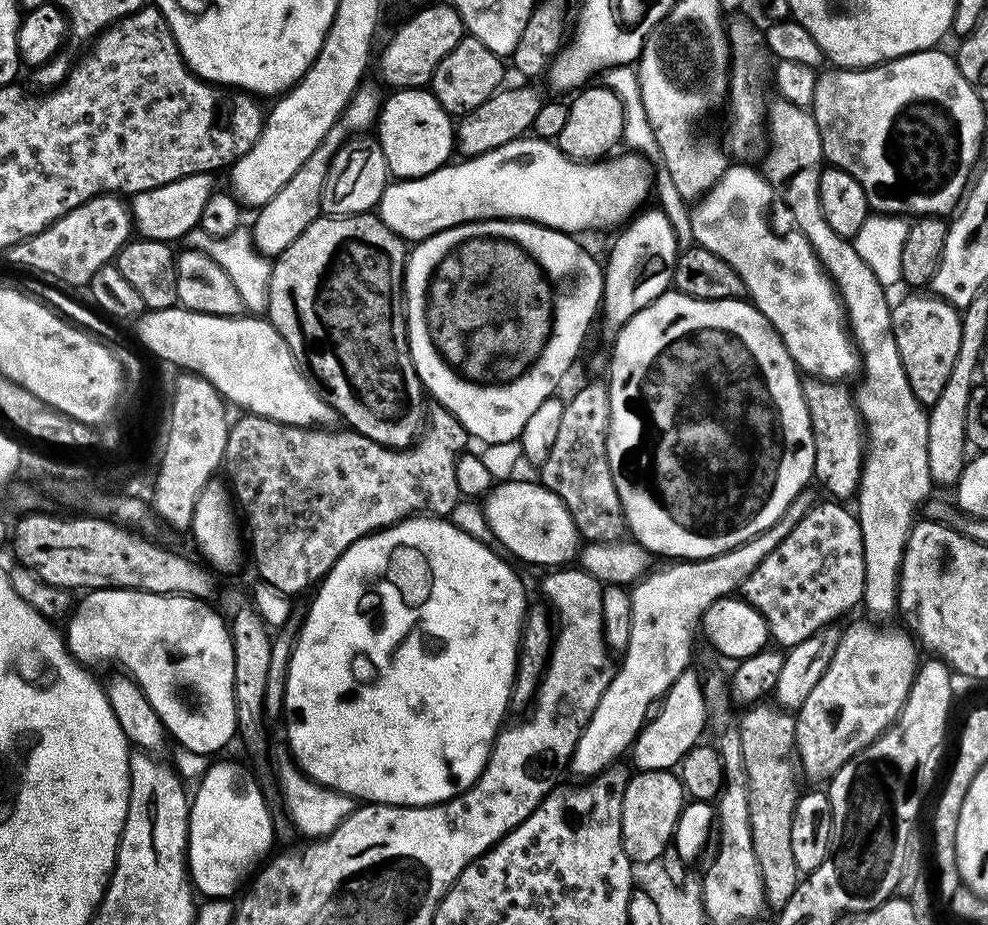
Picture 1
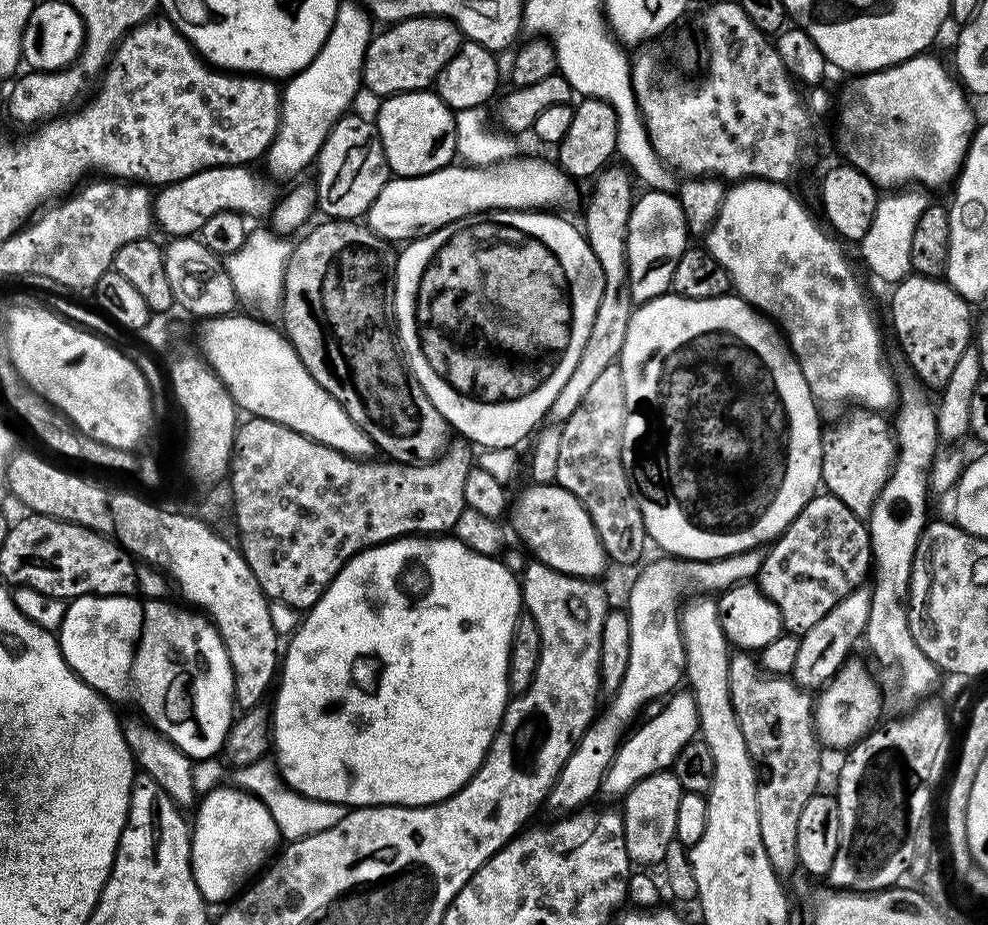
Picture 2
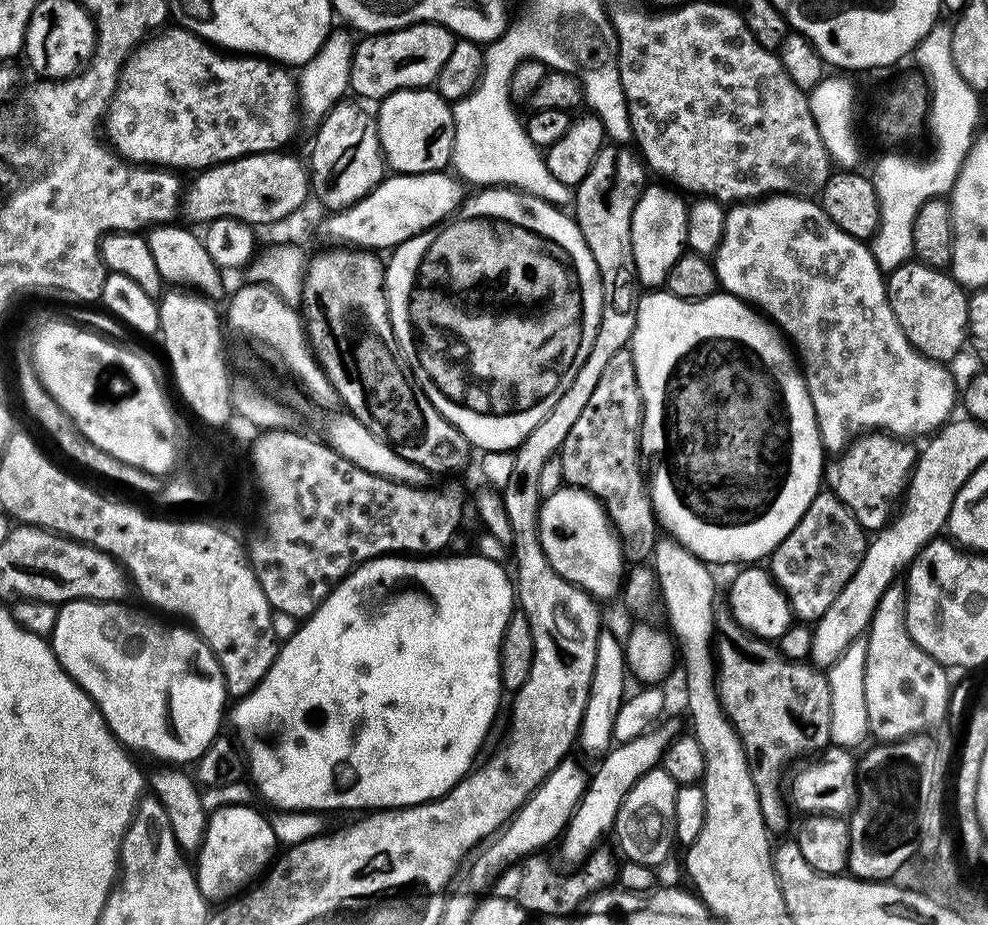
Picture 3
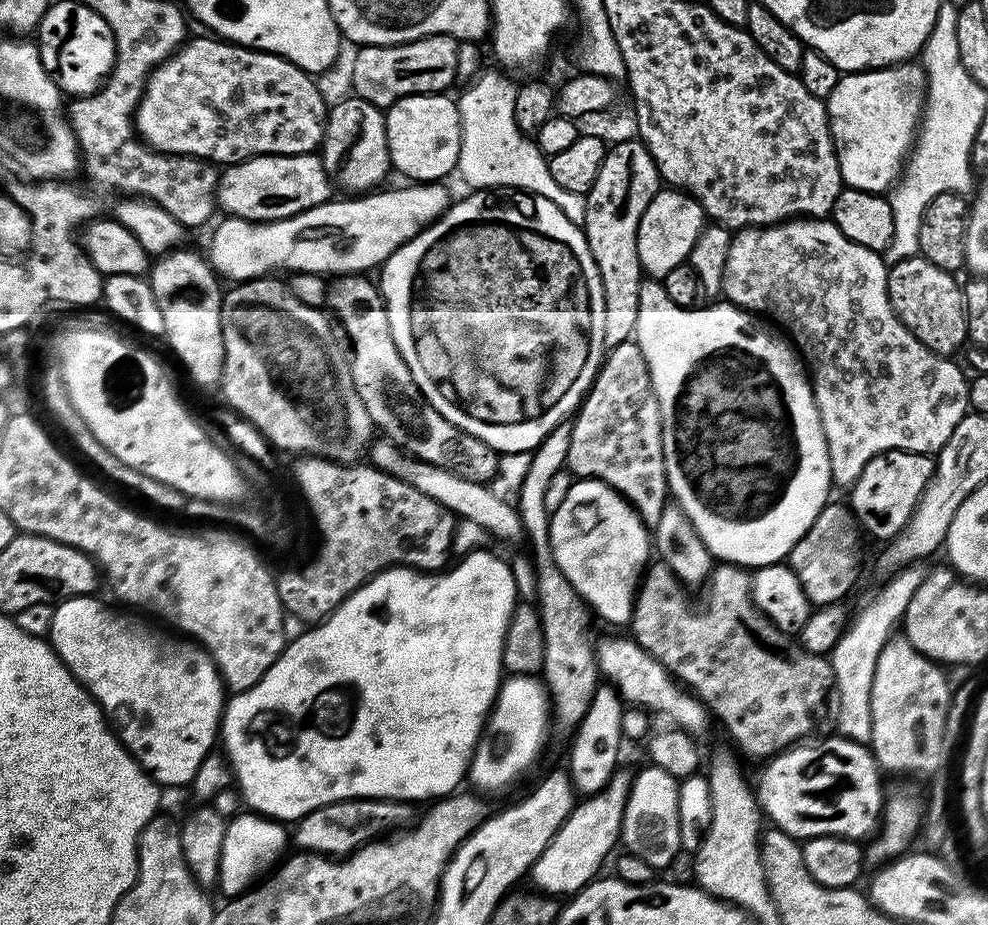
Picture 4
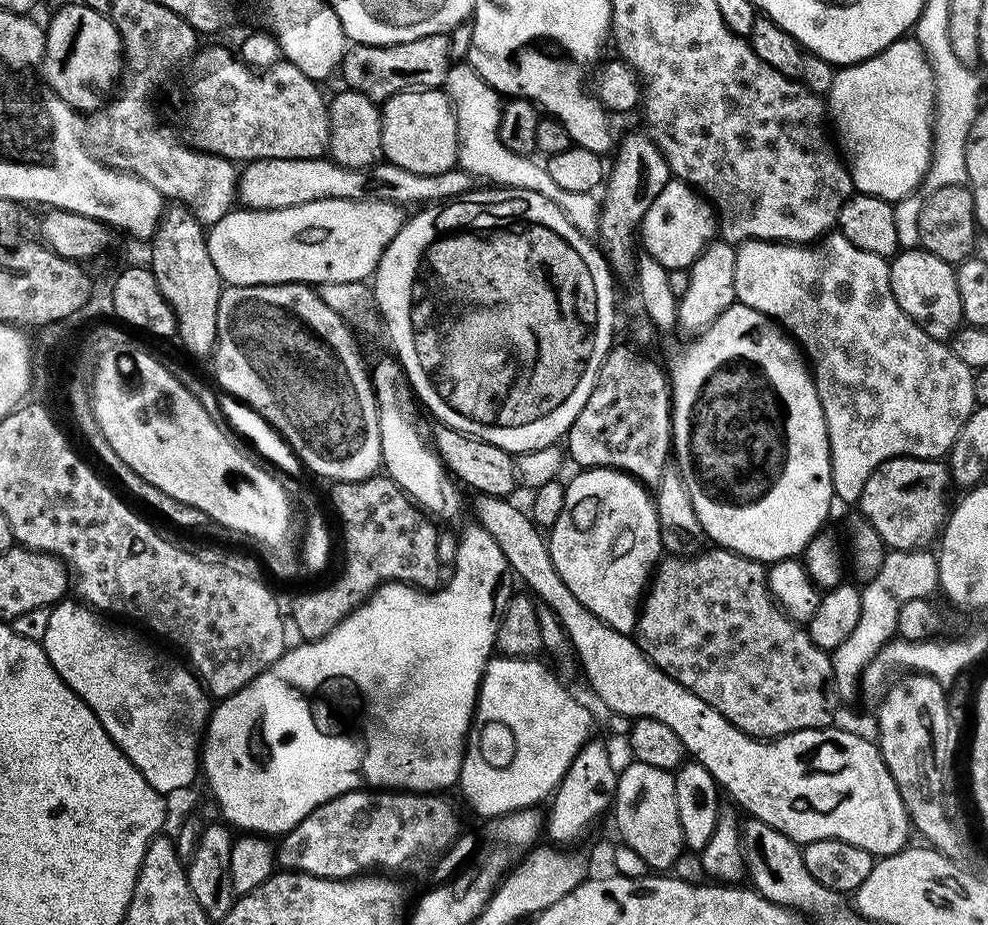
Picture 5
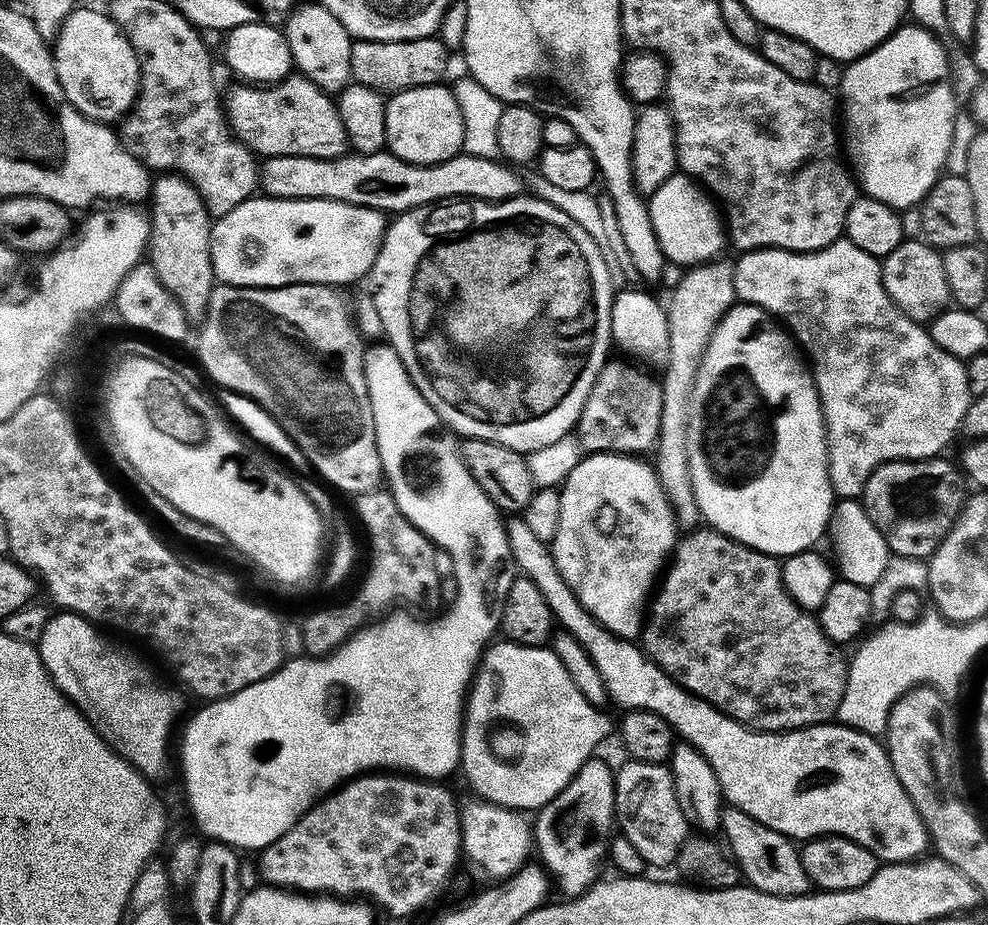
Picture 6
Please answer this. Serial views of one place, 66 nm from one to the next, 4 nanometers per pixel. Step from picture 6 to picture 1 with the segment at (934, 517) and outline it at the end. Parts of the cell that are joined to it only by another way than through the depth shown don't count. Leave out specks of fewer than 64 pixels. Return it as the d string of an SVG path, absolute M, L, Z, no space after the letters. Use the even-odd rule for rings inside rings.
M808 378L803 381L804 401L810 414L812 423L812 437L814 438L814 476L820 484L829 492L829 497L844 498L840 496L857 495L860 486L860 472L864 469L866 455L866 429L864 421L860 418L860 411L856 409L856 401L853 393L844 389L845 385L831 380L817 380Z

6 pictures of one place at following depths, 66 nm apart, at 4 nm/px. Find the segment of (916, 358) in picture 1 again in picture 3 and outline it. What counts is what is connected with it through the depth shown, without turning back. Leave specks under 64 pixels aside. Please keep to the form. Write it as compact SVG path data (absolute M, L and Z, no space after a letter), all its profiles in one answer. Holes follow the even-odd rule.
M905 262L887 273L888 301L898 318L902 334L922 355L952 362L969 339L966 310L969 293L947 271L919 262Z

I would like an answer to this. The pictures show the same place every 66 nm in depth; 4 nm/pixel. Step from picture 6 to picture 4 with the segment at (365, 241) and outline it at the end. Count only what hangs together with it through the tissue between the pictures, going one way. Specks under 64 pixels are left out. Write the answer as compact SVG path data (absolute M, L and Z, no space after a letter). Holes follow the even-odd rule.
M412 182L407 186L409 188L392 188L389 192L372 190L359 198L348 198L352 200L333 198L327 204L319 204L285 220L257 222L228 216L212 232L212 241L208 244L208 252L206 251L207 259L213 270L229 282L257 280L279 273L279 268L287 274L310 272L328 278L371 273L371 268L379 269L394 250L398 250L400 245L440 219L450 208L450 199L448 200L448 192L443 188L443 183Z

